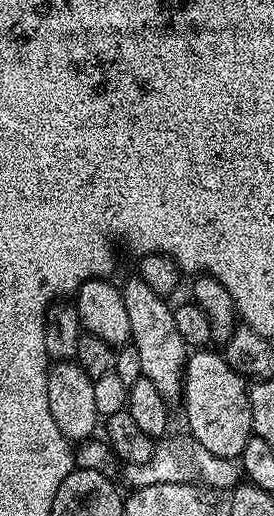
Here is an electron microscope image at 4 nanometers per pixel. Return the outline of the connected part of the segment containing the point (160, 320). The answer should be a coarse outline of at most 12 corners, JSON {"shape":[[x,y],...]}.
{"shape":[[122,283],[130,342],[165,401],[184,394],[184,342],[169,300]]}

